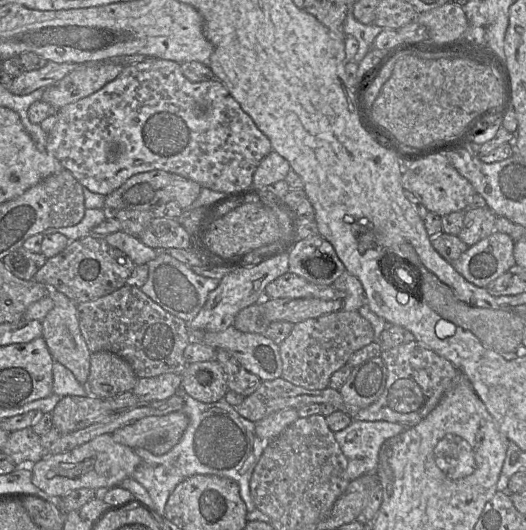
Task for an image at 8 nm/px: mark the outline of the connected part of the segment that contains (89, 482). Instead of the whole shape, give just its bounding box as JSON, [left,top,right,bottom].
[30,434,141,502]

